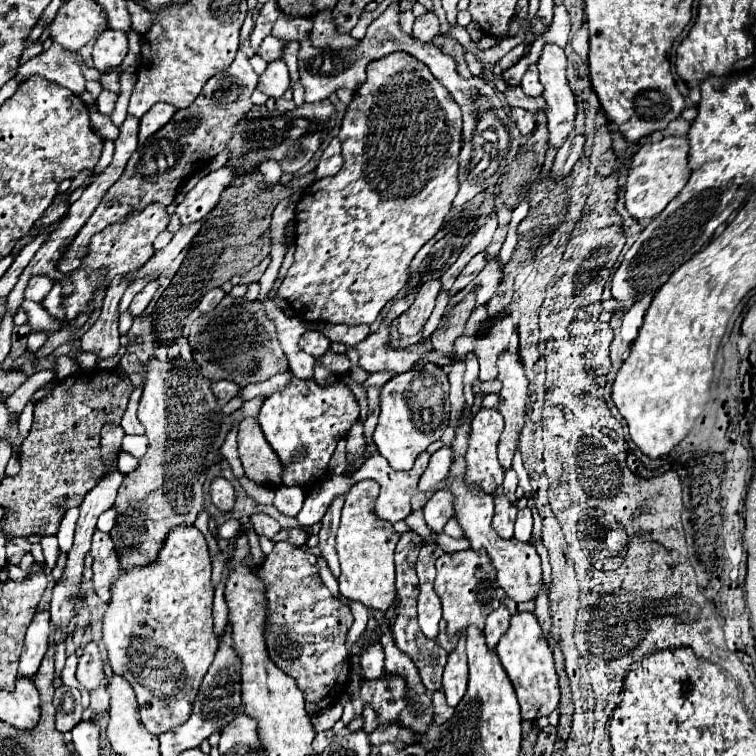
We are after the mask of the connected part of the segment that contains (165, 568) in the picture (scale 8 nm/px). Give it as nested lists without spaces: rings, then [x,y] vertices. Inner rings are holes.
[[[178,527],[170,531],[154,565],[122,571],[112,585],[112,601],[108,603],[102,629],[108,661],[112,671],[132,685],[140,703],[142,723],[154,735],[162,735],[190,717],[192,701],[218,649],[218,637],[214,635],[212,623],[214,587],[210,575],[212,565],[204,535],[196,527]]]

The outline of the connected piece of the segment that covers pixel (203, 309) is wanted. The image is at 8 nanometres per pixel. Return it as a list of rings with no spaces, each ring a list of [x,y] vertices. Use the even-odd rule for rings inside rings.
[[[212,289],[212,291],[208,291],[204,297],[202,297],[202,301],[200,301],[200,305],[198,305],[198,309],[200,309],[200,313],[208,313],[208,311],[212,311],[222,299],[224,299],[224,291],[222,289]]]

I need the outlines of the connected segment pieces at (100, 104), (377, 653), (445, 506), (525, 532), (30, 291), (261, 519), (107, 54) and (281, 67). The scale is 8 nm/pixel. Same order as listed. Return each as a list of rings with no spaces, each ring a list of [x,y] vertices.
[[[102,91],[100,93],[100,97],[98,97],[98,101],[96,101],[96,107],[98,107],[98,111],[100,113],[104,113],[104,115],[108,115],[108,117],[112,117],[112,113],[114,113],[114,105],[116,105],[116,99],[118,99],[118,95],[116,93],[112,93],[112,91]]]
[[[380,643],[376,645],[370,645],[362,651],[360,655],[360,667],[362,667],[362,673],[360,673],[360,679],[362,681],[374,681],[374,679],[380,679],[384,673],[382,673],[382,665],[384,665],[384,649]]]
[[[440,487],[424,505],[424,519],[432,531],[442,533],[442,527],[452,515],[454,515],[454,495],[450,493],[448,487],[446,489]]]
[[[525,507],[522,511],[518,511],[514,524],[514,538],[522,542],[531,540],[533,529],[533,516],[531,509]]]
[[[34,275],[30,277],[28,285],[26,285],[26,291],[24,291],[24,297],[26,299],[32,299],[36,303],[42,303],[44,297],[50,293],[52,289],[52,279],[50,277],[40,277],[40,275]]]
[[[254,513],[250,517],[250,523],[256,531],[256,535],[266,535],[268,539],[272,539],[278,531],[280,531],[280,525],[276,519],[272,519],[270,515],[264,515],[264,513]]]
[[[108,29],[94,43],[94,51],[92,51],[94,67],[100,73],[108,73],[108,71],[122,65],[126,53],[128,53],[128,37],[126,37],[126,33],[118,33],[114,29]]]
[[[272,61],[264,75],[260,75],[258,89],[264,91],[268,97],[282,97],[286,89],[290,89],[291,79],[284,61]]]

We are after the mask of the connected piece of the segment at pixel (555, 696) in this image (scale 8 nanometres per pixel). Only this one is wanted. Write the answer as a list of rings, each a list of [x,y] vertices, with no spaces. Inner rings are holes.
[[[534,613],[512,615],[508,631],[496,645],[496,653],[516,689],[518,703],[522,709],[522,719],[534,721],[538,717],[550,715],[560,701],[560,689],[558,689],[558,675],[556,675],[556,667],[554,667],[552,651],[542,635],[536,615]]]

